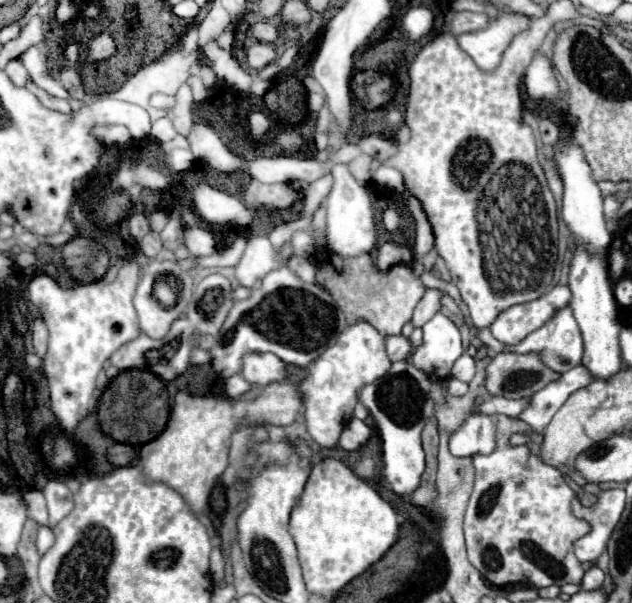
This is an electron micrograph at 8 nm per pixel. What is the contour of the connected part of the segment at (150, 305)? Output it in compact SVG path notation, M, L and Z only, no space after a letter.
M148 275L140 281L140 285L136 287L136 295L134 295L134 307L140 319L140 337L142 333L146 333L152 339L160 339L168 333L172 321L178 319L180 315L180 307L174 309L164 309L160 305L158 299L152 297L152 283L154 277Z

